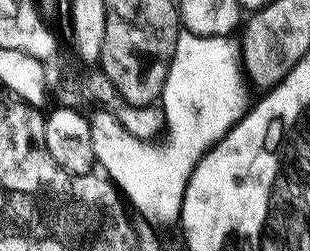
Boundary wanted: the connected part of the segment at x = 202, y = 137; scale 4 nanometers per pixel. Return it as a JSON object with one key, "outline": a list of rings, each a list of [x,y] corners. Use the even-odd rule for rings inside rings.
{"outline":[[[179,31],[175,54],[166,72],[166,85],[162,88],[160,105],[170,127],[170,137],[157,148],[154,142],[130,136],[125,129],[115,127],[114,136],[100,140],[100,148],[110,152],[114,148],[114,161],[110,164],[109,179],[116,184],[186,184],[199,158],[217,142],[238,120],[242,119],[246,105],[240,100],[240,50],[230,36],[197,36]]]}

